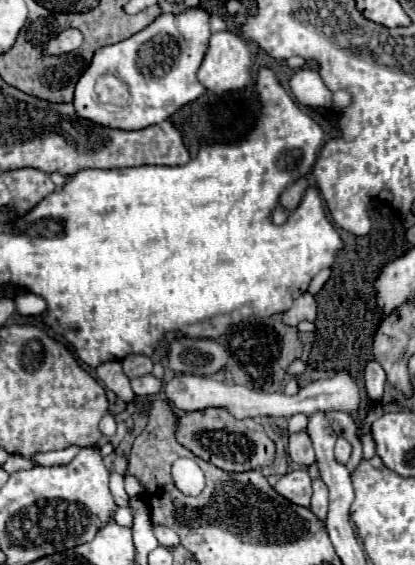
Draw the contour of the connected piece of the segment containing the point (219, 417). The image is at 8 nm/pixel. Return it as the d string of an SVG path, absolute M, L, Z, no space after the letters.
M209 407L177 415L175 427L177 441L193 455L211 461L215 467L231 473L263 469L275 459L275 443L267 437L265 429L255 419L235 419L221 407Z

